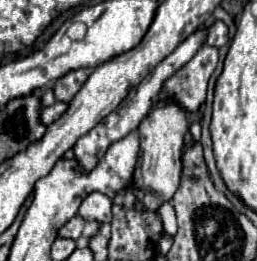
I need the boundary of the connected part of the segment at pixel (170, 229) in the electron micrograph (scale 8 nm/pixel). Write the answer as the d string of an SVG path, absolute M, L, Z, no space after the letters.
M167 201L167 203L163 203L163 205L157 209L157 213L159 213L161 221L163 221L165 233L167 233L167 235L175 235L175 231L177 231L177 221L175 221L175 209L173 209L173 205Z

